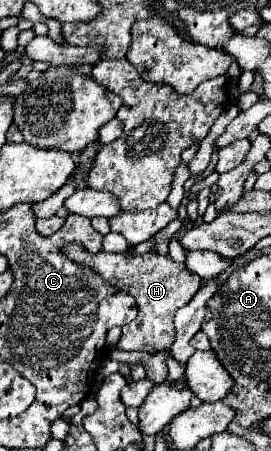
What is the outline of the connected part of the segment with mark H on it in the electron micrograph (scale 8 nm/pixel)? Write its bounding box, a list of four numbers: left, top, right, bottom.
[64,243,202,353]

